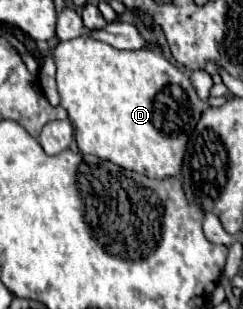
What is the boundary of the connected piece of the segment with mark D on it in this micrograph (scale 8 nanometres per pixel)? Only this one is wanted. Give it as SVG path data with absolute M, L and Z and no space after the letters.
M86 35L60 41L54 49L54 61L58 69L56 83L60 105L68 111L81 153L96 155L140 175L152 173L152 179L166 179L180 173L184 147L188 143L188 135L184 131L192 131L196 127L204 107L204 101L196 95L182 69L172 65L162 53L152 53L150 49L120 51L108 43L88 39Z

